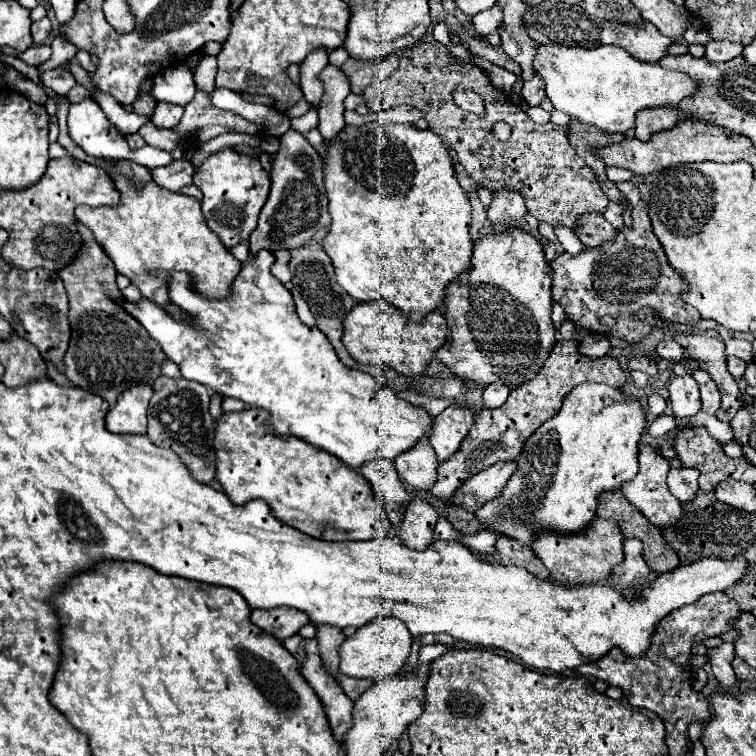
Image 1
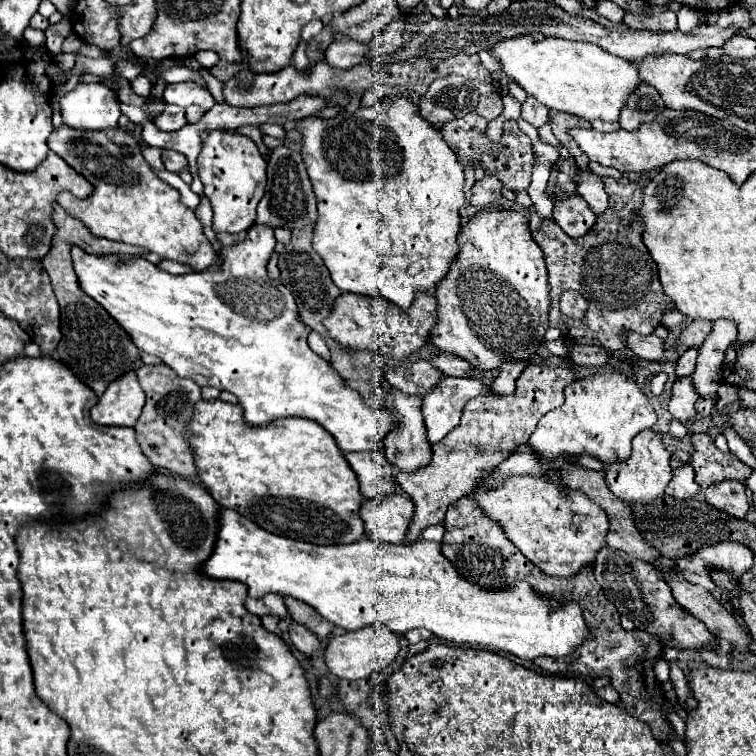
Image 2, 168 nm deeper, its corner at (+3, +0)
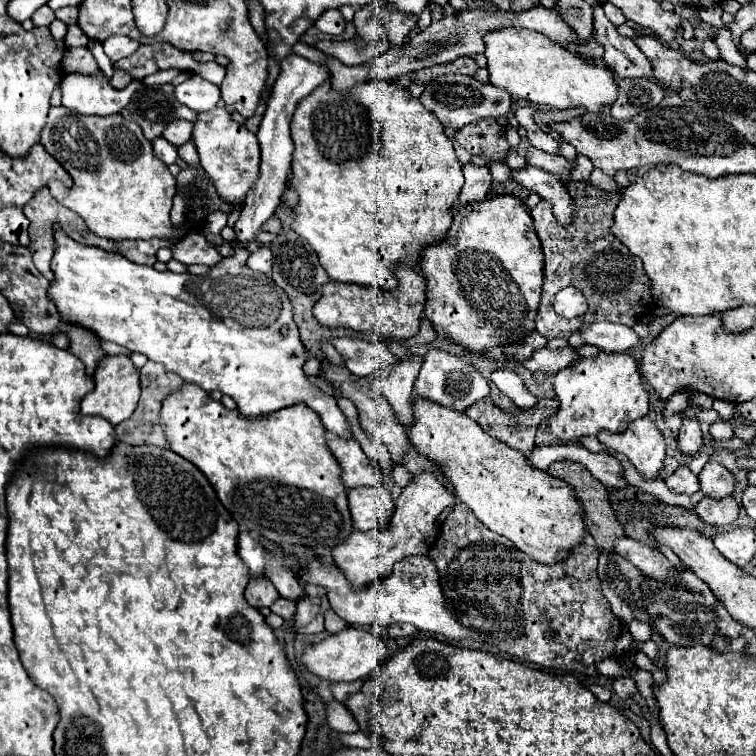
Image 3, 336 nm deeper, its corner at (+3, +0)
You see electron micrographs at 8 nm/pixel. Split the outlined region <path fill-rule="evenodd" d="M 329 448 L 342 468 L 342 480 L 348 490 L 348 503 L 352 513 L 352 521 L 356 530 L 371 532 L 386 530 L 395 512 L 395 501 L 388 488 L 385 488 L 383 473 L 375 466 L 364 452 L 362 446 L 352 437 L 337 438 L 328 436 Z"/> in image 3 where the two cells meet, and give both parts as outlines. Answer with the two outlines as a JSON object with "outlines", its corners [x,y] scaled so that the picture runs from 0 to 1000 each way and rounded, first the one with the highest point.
{"outlines":[[[[434,577],[435,593],[452,619],[452,635],[459,648],[481,643],[507,643],[509,631],[466,578]]],[[[481,643],[460,648],[460,665],[471,701],[511,701],[522,677],[522,663],[509,643]]]]}

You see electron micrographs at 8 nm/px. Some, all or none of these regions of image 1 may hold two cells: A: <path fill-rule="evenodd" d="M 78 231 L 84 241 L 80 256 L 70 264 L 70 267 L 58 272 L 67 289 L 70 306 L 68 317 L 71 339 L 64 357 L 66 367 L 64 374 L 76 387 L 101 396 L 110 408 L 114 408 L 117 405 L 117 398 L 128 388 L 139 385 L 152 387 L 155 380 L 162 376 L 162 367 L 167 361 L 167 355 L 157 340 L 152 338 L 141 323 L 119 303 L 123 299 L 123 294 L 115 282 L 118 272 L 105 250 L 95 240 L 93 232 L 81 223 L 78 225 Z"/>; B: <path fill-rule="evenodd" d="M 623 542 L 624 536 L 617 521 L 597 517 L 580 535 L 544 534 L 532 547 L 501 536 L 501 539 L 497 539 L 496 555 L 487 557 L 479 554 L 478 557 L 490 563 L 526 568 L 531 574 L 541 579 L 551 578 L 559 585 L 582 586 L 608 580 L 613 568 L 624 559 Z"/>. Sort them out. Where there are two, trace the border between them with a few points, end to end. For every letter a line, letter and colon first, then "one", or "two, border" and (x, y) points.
A: one
B: two, border (532, 547), (533, 553), (551, 577)

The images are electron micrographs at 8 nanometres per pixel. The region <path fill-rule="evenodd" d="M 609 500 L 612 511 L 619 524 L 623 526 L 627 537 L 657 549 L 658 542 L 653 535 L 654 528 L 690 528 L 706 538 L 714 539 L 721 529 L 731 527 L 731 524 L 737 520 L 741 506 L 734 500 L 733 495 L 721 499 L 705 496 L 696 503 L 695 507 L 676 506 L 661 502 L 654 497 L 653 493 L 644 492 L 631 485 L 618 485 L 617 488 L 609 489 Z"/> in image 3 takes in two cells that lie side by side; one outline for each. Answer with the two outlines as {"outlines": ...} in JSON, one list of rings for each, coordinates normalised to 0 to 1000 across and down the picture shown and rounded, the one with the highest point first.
{"outlines":[[[[817,642],[816,646],[806,647],[806,661],[810,667],[810,676],[815,681],[819,693],[824,696],[829,710],[851,717],[862,725],[870,726],[870,717],[866,716],[864,708],[865,698],[913,698],[939,713],[944,713],[954,701],[954,698],[925,687],[923,680],[919,677],[919,671],[894,669],[874,664],[865,657],[864,652],[852,651],[852,648],[840,643]]],[[[933,656],[919,668],[919,677],[929,689],[954,700],[967,697],[979,679],[979,669],[971,656],[954,660]]]]}

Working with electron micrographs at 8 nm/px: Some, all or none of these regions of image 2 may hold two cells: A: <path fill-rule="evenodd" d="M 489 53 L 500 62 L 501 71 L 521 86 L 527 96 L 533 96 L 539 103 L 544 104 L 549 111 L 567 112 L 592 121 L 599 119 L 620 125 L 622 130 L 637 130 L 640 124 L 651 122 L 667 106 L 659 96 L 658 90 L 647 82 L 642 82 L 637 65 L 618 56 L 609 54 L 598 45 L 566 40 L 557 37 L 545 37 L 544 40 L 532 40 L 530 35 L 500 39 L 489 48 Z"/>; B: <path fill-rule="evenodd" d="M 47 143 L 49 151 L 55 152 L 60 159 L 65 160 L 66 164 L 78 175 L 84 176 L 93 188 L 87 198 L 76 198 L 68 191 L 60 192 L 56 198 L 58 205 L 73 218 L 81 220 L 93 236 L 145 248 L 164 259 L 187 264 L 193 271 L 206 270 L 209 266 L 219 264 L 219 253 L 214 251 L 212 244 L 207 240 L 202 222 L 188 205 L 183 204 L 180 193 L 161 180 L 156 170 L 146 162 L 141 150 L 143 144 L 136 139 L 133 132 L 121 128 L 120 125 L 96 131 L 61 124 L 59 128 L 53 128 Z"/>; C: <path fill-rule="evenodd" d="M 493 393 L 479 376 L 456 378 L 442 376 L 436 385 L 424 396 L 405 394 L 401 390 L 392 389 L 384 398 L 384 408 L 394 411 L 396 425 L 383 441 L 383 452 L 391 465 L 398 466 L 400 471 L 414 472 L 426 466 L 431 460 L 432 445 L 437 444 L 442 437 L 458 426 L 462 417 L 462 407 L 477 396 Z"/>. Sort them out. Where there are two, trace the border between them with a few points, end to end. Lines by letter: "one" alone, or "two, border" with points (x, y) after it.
A: two, border (642, 82), (626, 97), (617, 120)
B: one
C: two, border (421, 397), (421, 416), (425, 425), (427, 441), (431, 445)

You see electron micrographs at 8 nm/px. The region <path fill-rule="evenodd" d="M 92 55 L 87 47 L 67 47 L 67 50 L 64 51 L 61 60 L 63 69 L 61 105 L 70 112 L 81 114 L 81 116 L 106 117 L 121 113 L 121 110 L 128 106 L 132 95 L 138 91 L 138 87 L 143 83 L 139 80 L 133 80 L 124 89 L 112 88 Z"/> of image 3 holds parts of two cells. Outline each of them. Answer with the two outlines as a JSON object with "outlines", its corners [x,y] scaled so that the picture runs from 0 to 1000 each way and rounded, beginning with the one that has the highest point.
{"outlines":[[[[89,62],[81,79],[83,99],[111,98],[126,101],[134,95],[122,69],[115,62]]],[[[136,95],[126,101],[86,98],[81,104],[81,139],[107,153],[149,153],[169,140],[185,112],[187,107],[176,106],[167,116],[152,118]]]]}

